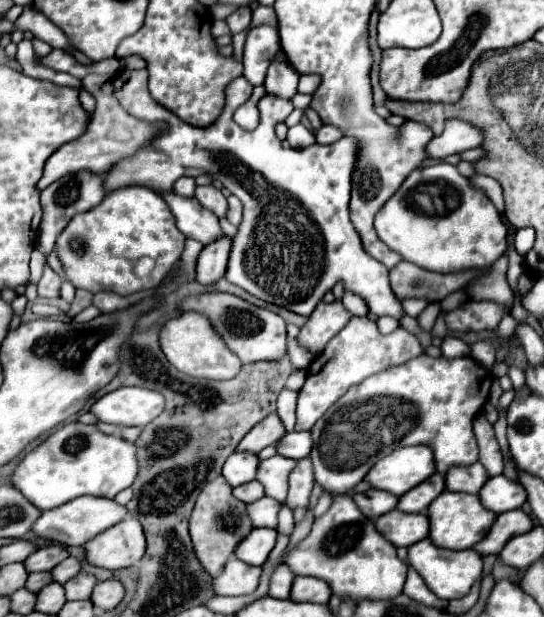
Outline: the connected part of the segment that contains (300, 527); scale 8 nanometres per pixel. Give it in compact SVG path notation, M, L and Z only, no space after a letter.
M307 507L303 521L299 521L299 523L295 525L293 533L291 533L291 541L289 541L289 545L297 545L297 543L311 531L311 525L313 525L313 509Z

